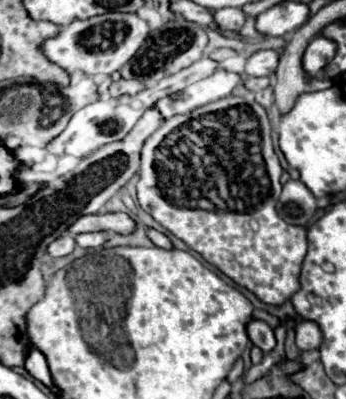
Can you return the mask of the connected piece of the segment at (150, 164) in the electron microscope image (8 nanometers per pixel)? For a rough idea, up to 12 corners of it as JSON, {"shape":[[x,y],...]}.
{"shape":[[225,97],[145,141],[137,197],[271,305],[305,227],[277,215],[265,109]]}

